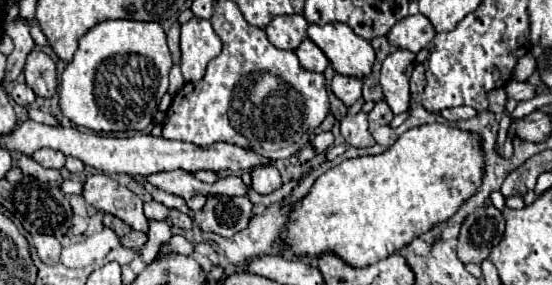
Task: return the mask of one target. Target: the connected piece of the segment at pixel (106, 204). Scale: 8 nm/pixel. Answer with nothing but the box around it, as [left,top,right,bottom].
[81,176,149,232]

